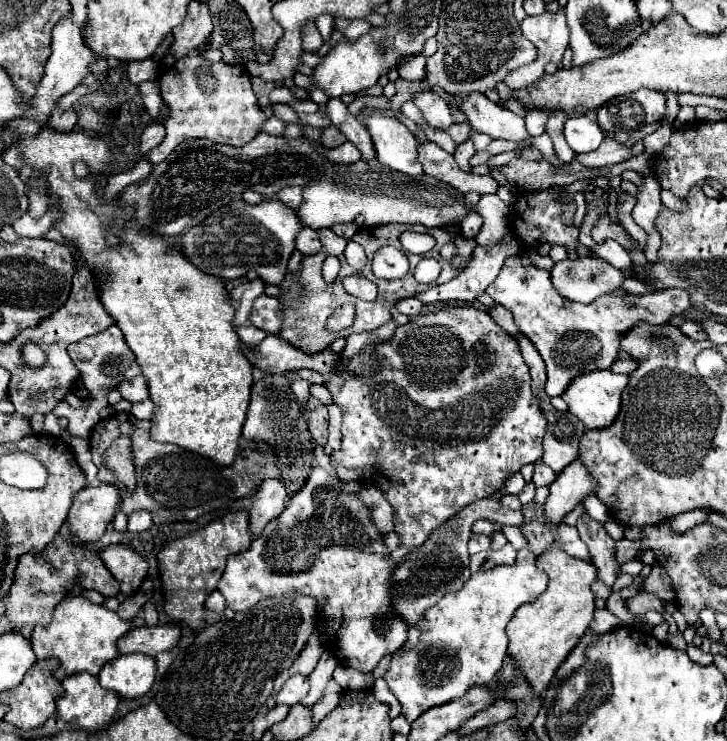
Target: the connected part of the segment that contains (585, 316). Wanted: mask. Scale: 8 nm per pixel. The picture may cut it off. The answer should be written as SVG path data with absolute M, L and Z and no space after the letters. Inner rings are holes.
M508 257L504 261L498 277L492 281L492 285L488 285L486 293L512 313L518 329L540 351L548 369L546 393L550 397L562 395L564 389L572 383L572 377L580 377L580 373L610 369L618 359L622 337L638 323L668 323L670 317L680 315L690 307L688 293L684 289L646 293L638 299L634 299L634 293L614 289L612 293L606 293L588 305L564 301L560 293L552 289L550 271L524 265L520 257Z

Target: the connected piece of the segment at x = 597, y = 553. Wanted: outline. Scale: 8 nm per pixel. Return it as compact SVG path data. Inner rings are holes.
M586 513L578 519L576 529L592 553L592 563L596 565L598 581L612 587L616 577L620 575L620 565L616 565L614 559L614 539L604 531L598 521L590 519Z

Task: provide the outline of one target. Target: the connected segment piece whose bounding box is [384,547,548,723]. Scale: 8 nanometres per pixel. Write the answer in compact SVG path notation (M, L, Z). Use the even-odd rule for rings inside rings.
M524 547L514 565L500 565L488 573L474 573L460 591L448 593L418 621L420 641L410 651L398 651L384 681L402 705L402 715L412 723L430 707L464 697L468 689L486 685L506 657L506 625L518 607L536 601L544 593L548 577L536 567L536 557Z

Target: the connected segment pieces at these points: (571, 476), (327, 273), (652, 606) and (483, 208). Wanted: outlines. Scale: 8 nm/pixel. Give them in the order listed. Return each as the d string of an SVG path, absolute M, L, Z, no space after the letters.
M572 461L550 485L550 495L544 505L544 521L550 527L560 525L564 517L578 505L582 499L592 493L596 481L592 481L590 473L584 469L580 461Z
M328 257L322 267L322 276L327 283L332 283L338 277L340 261L336 257Z
M638 593L630 599L626 599L624 603L626 603L626 609L630 613L634 613L636 617L640 617L640 613L646 613L646 611L664 613L664 603L658 597L654 597L652 593Z
M484 195L476 207L476 213L484 217L484 225L476 237L479 245L492 245L506 235L508 205L504 205L498 195Z

